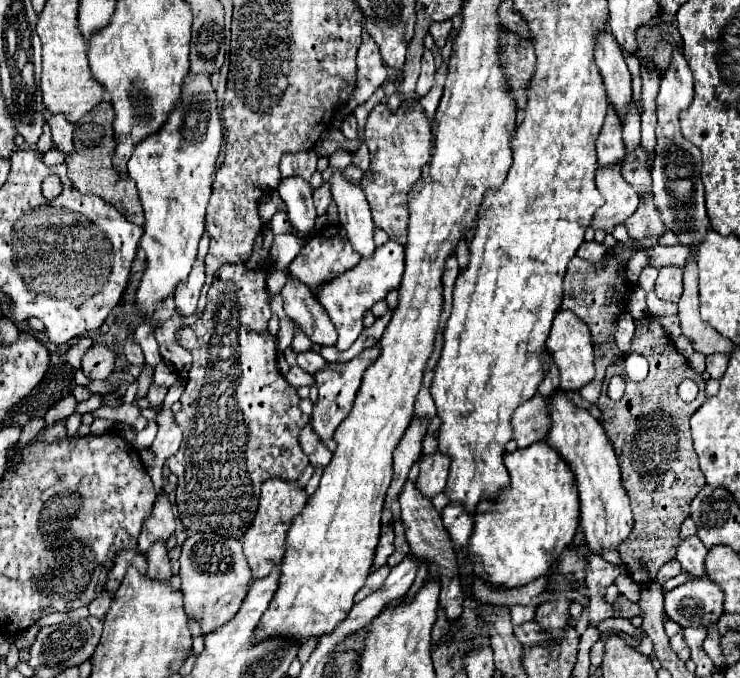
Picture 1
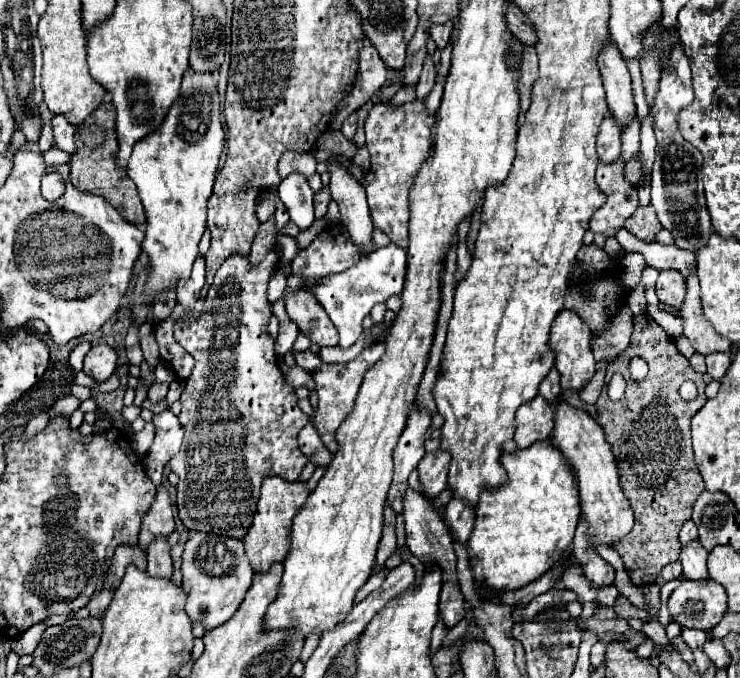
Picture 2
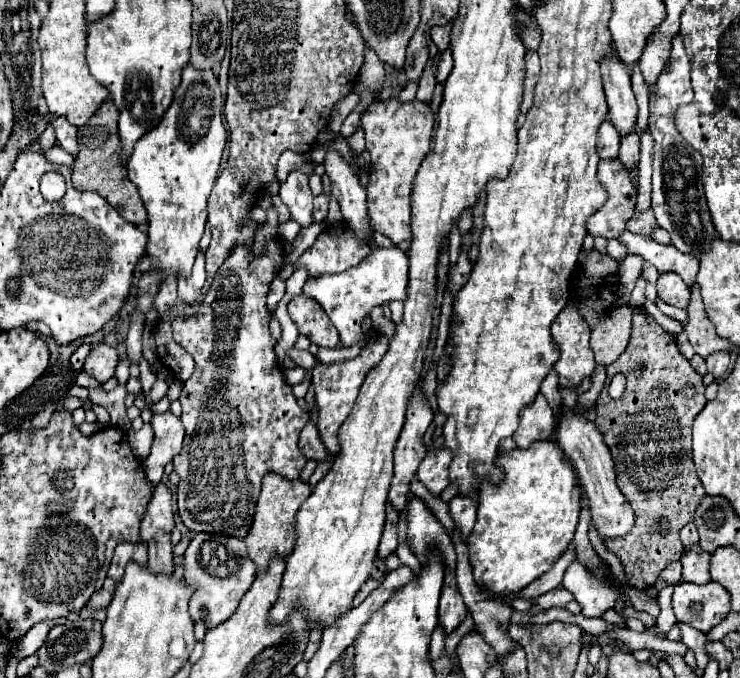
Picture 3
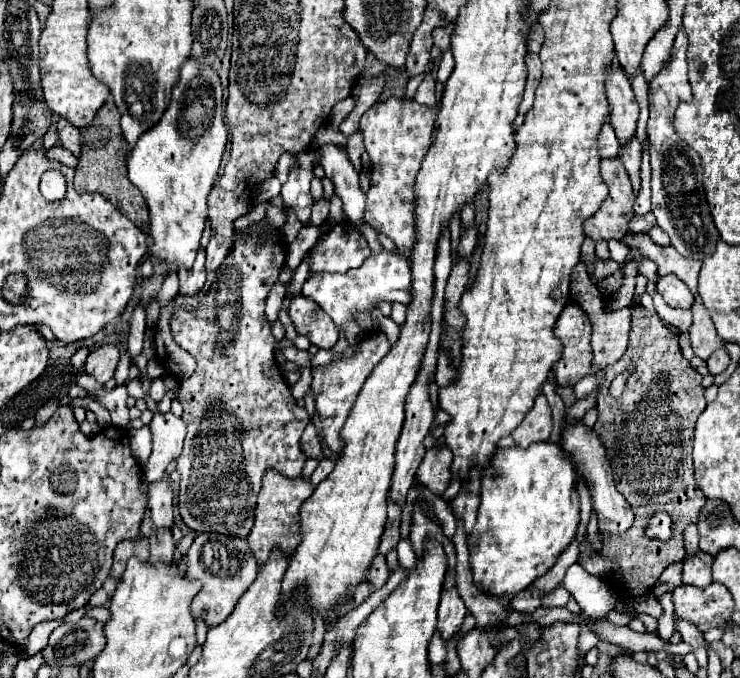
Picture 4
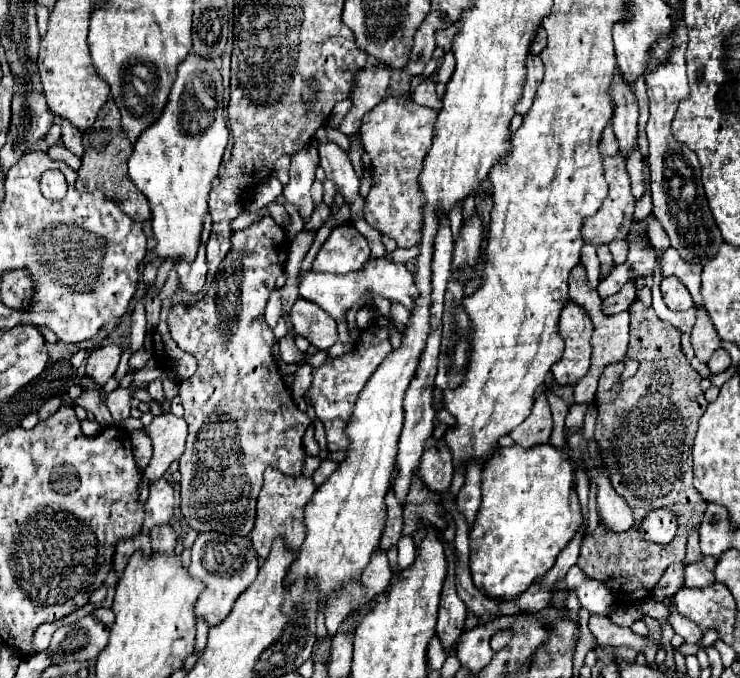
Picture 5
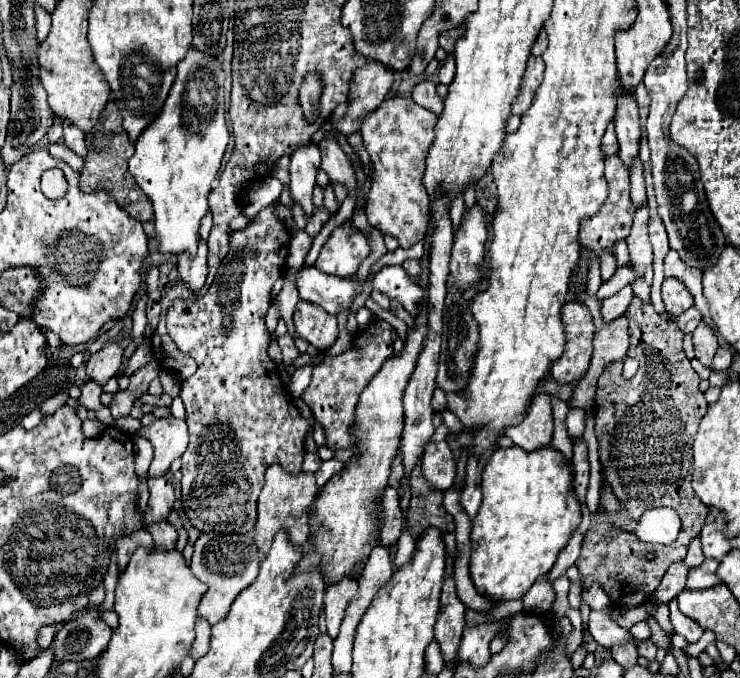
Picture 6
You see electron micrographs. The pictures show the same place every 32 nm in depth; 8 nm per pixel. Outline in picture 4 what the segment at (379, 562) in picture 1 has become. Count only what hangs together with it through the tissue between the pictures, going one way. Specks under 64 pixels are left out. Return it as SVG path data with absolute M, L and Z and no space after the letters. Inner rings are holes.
M388 498L388 520L386 520L386 528L384 528L382 540L380 540L378 554L386 556L390 550L396 548L396 544L398 544L398 540L400 540L400 534L398 534L400 516L402 516L402 510L392 502L392 498Z

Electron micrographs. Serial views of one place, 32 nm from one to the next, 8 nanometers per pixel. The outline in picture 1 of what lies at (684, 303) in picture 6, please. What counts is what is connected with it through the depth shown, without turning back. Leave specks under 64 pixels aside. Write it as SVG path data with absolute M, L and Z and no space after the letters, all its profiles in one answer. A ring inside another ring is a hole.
M662 266L656 278L656 296L660 300L678 302L682 290L682 274L678 266Z

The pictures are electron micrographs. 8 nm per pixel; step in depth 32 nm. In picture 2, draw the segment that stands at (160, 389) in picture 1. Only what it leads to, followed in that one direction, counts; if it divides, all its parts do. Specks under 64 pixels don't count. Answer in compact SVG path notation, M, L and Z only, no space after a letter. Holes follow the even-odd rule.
M154 382L154 384L150 386L150 390L148 390L148 400L154 402L154 404L156 404L156 402L162 402L162 400L166 398L166 392L168 392L168 386L166 386L166 384L156 384L156 382Z

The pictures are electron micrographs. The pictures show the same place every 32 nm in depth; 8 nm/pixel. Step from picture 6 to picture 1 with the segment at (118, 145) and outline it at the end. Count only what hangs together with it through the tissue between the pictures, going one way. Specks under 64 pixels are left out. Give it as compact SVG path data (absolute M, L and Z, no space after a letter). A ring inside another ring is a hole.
M100 102L84 118L80 118L80 122L76 122L74 152L66 156L68 178L80 194L96 194L96 196L104 198L106 202L112 202L130 222L142 226L144 224L144 214L142 214L140 198L136 194L136 186L130 182L130 178L120 178L112 170L112 154L114 154L112 120L114 120L112 104L110 102Z

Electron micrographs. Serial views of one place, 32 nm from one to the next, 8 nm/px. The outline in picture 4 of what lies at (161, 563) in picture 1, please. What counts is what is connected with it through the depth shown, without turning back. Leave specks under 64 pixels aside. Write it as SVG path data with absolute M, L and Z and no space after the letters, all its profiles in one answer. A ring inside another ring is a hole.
M156 530L156 534L152 534L150 542L150 562L158 564L172 564L174 558L174 540L172 540L172 532L170 530Z

